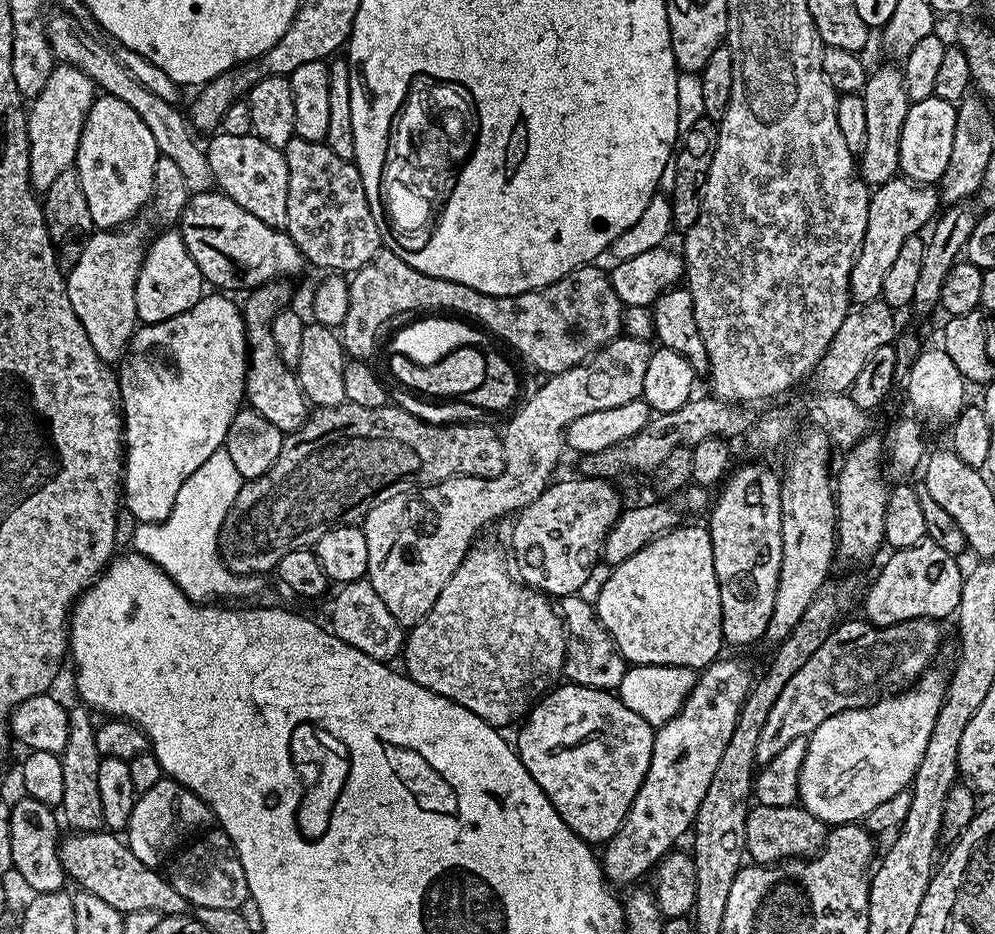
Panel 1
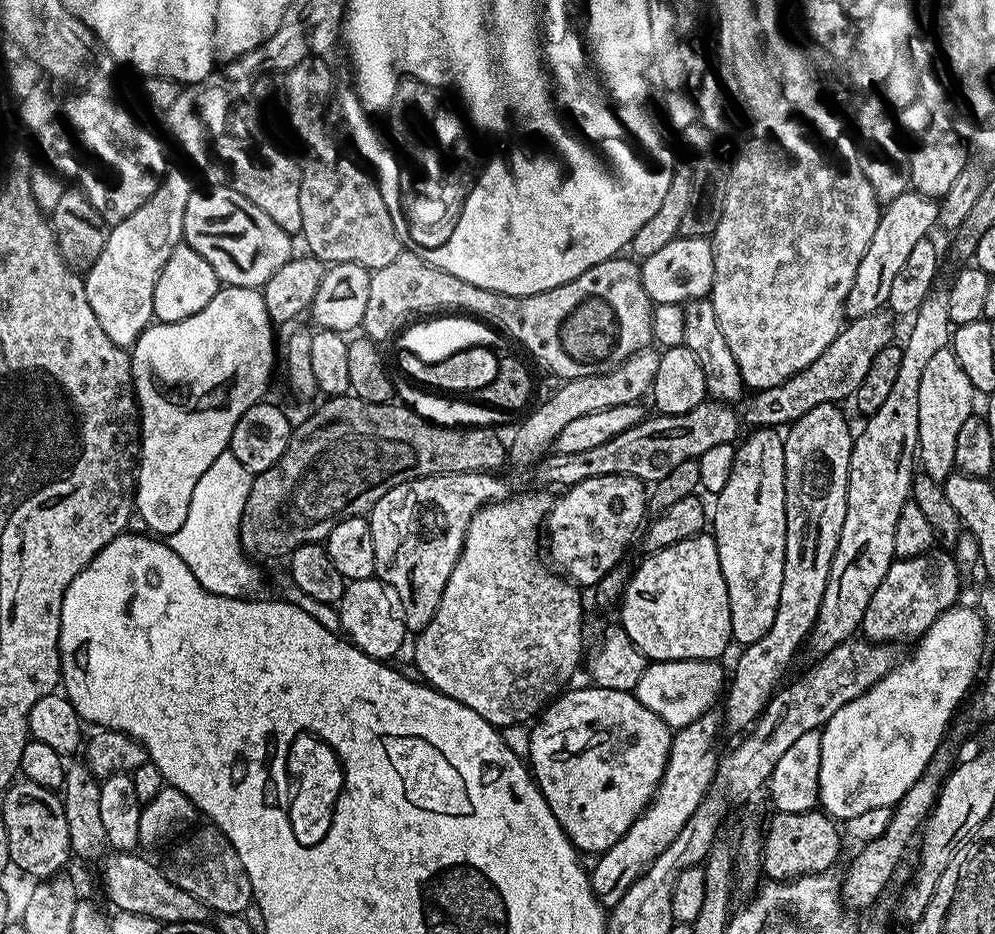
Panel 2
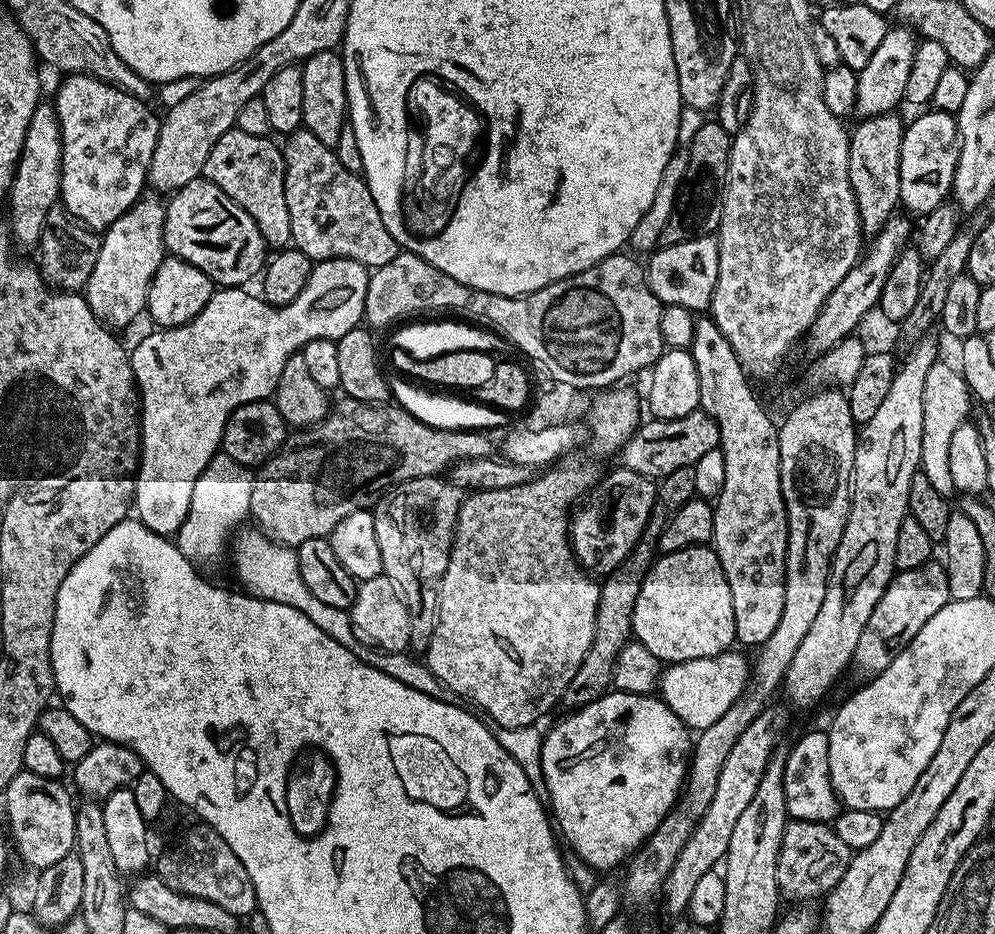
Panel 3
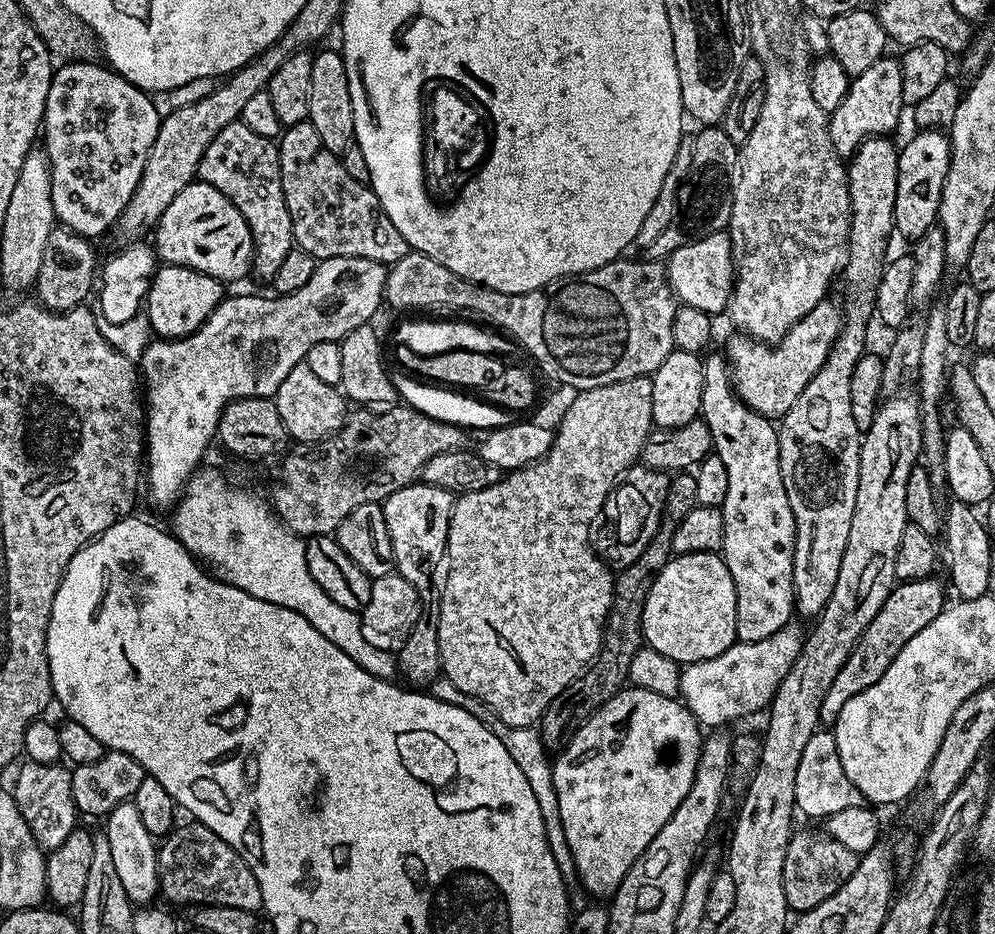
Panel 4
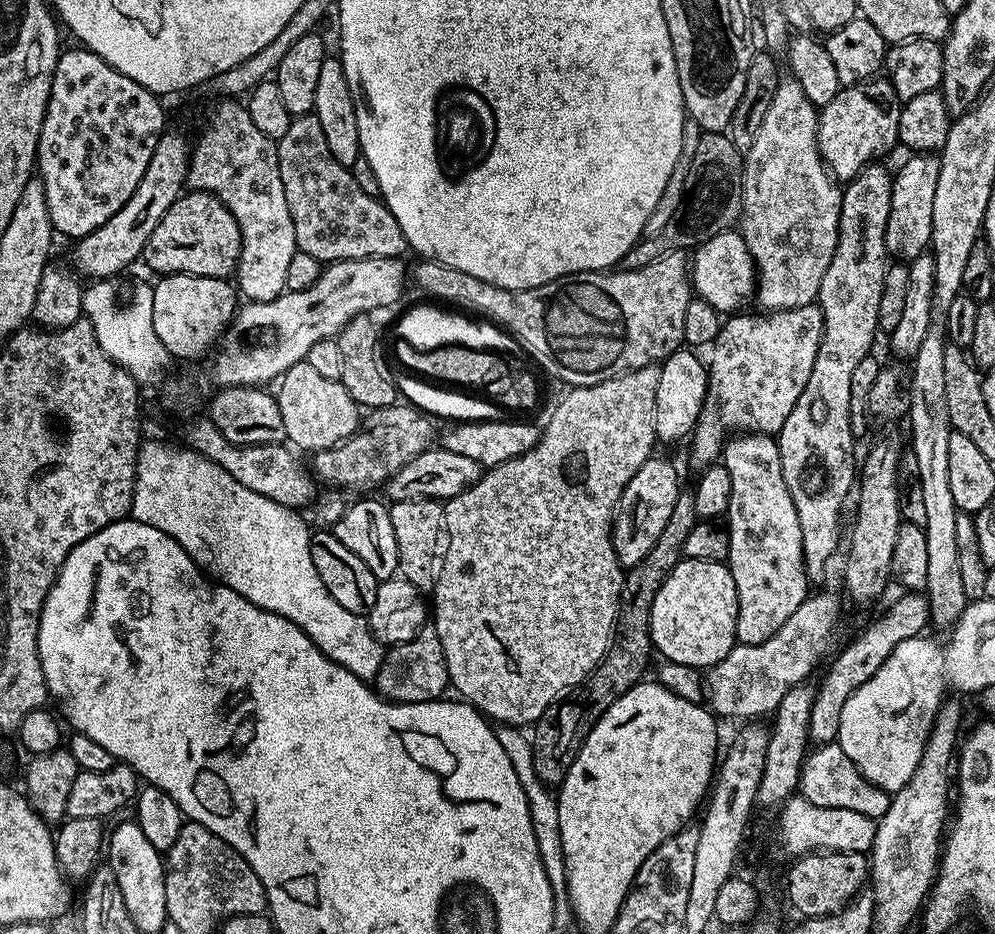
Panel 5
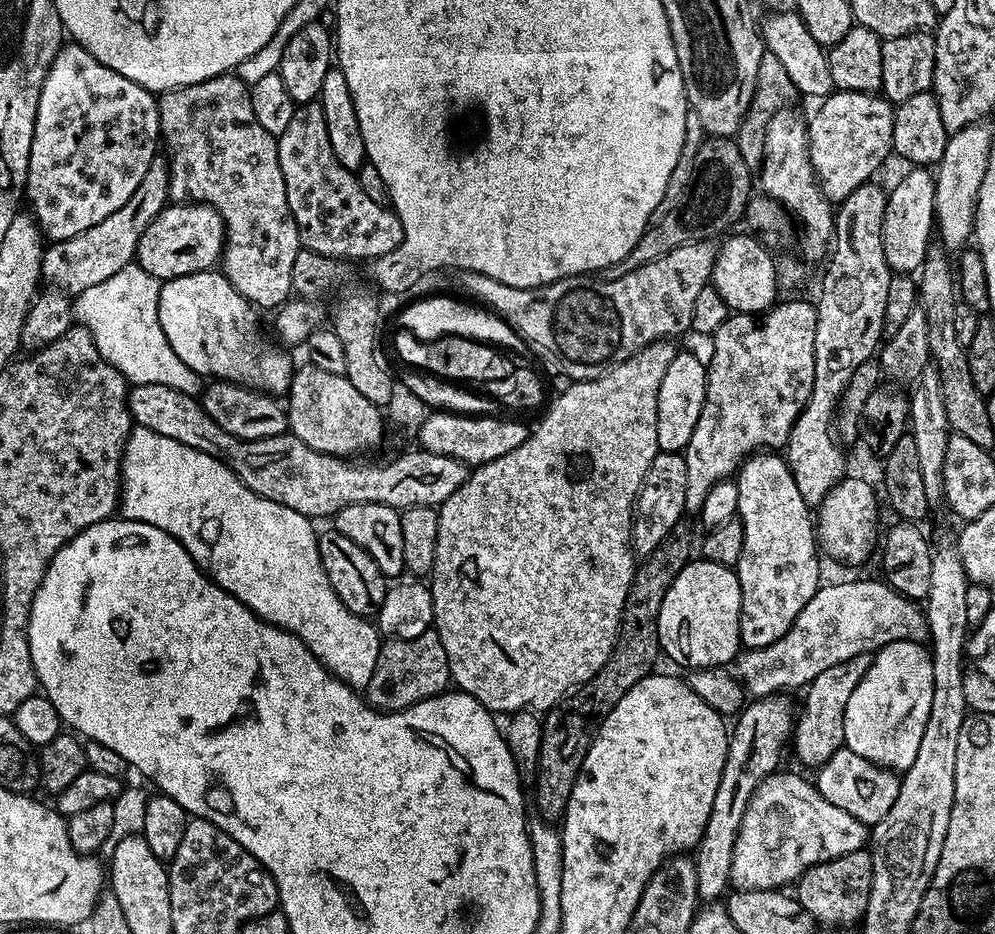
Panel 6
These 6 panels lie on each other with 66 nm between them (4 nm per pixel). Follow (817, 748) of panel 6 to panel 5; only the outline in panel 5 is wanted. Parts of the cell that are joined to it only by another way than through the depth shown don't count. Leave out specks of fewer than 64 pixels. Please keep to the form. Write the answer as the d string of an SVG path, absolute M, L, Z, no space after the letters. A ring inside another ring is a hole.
M908 592L900 597L876 622L872 623L856 640L852 641L830 664L824 678L816 688L814 710L810 710L808 739L813 745L833 743L840 735L842 706L846 698L860 685L870 681L893 652L914 637L921 635L928 626L931 612L927 597L919 592Z

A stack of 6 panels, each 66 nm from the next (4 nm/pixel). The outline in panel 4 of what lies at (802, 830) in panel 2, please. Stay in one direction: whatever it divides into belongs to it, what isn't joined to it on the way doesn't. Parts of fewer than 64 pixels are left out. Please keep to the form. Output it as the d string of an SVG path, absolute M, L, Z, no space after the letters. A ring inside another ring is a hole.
M804 832L793 835L786 846L786 856L782 866L782 882L789 909L799 914L809 912L814 906L826 902L830 894L834 894L854 874L856 869L857 853L846 850L842 842L829 838L827 835L819 836L816 832Z

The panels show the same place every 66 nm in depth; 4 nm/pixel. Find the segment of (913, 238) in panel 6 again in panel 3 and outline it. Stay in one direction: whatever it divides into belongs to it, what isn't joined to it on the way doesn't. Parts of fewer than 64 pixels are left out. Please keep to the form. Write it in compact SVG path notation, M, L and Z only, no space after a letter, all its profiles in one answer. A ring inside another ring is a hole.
M935 110L924 111L928 112L907 121L900 159L900 204L905 213L916 218L927 216L930 210L949 199L954 170L960 157L960 132L956 129L955 115Z

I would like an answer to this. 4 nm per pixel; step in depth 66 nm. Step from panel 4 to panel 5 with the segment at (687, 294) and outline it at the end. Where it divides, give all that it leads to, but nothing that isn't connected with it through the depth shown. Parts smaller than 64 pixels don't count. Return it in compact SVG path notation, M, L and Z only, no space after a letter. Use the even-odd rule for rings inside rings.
M734 228L715 235L693 251L690 260L690 275L697 297L721 315L737 313L744 302L752 300L758 283L756 264L746 246L744 236Z

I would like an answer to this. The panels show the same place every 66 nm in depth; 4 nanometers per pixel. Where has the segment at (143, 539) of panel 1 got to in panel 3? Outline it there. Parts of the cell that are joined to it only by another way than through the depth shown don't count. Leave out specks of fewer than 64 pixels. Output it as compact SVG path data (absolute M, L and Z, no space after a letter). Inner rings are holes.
M217 454L206 466L194 486L194 494L190 502L188 517L174 537L174 543L187 560L212 560L224 552L227 532L239 522L243 516L249 515L250 494L254 472L247 464L239 464L229 456Z

